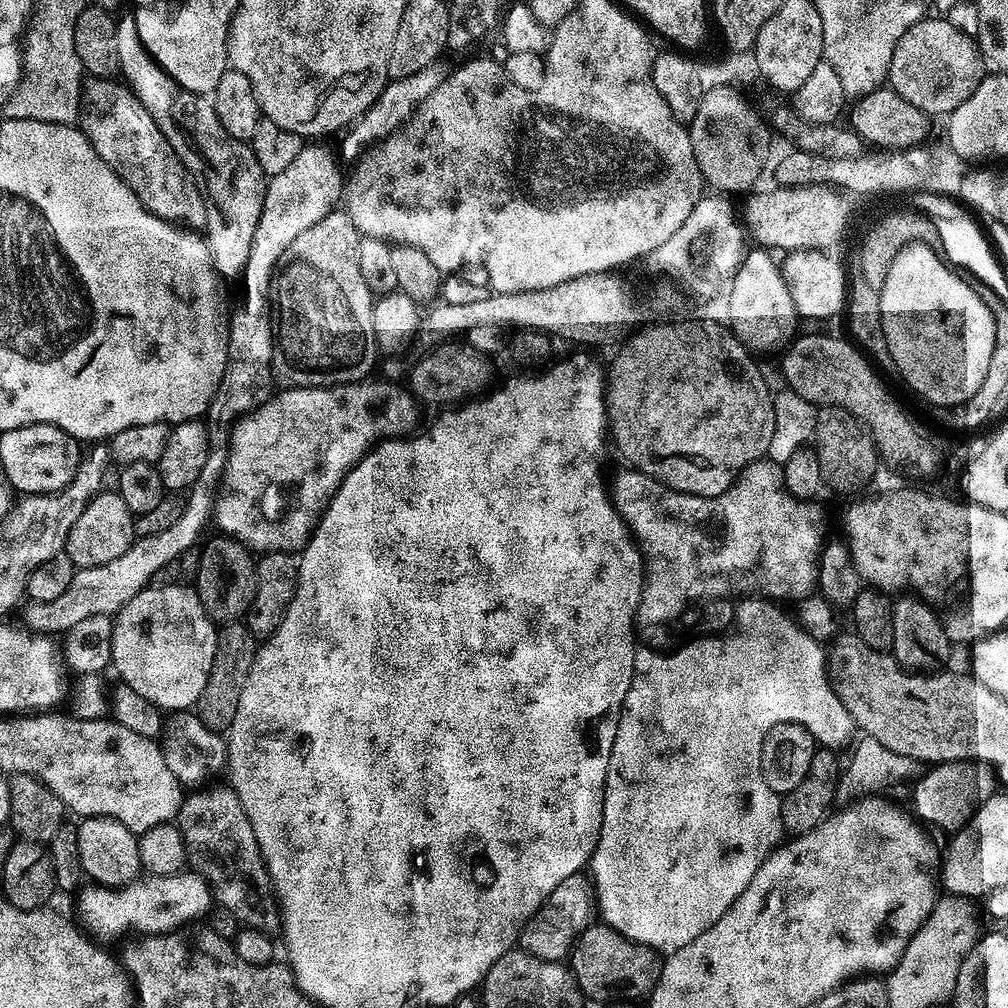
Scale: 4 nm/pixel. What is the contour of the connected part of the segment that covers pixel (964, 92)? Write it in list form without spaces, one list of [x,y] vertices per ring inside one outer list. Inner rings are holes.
[[[922,18],[898,38],[898,46],[890,58],[887,83],[910,106],[918,106],[925,116],[944,118],[974,94],[985,75],[986,65],[969,35],[955,29],[948,19]]]

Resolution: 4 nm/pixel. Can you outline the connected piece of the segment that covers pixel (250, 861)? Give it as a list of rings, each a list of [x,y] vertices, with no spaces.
[[[231,790],[212,796],[202,793],[185,795],[178,817],[178,827],[188,847],[191,867],[207,878],[219,907],[230,910],[230,914],[234,914],[234,918],[240,921],[243,927],[269,934],[276,934],[276,931],[279,933],[282,928],[280,901],[277,899],[275,889],[272,888],[272,879],[262,858],[262,850],[258,850],[258,838],[254,838],[250,818],[246,818],[246,810],[242,810],[242,802],[238,794]]]

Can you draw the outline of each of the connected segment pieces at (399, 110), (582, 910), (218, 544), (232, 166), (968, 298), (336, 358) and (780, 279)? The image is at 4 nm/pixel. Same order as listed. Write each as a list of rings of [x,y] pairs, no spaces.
[[[440,62],[431,64],[426,70],[420,70],[418,74],[412,74],[410,78],[389,79],[384,85],[382,94],[378,94],[378,98],[365,110],[364,115],[343,133],[345,136],[340,144],[341,154],[353,162],[359,161],[369,148],[399,131],[416,113],[418,106],[426,102],[426,98],[430,98],[430,94],[434,94],[434,90],[438,90],[438,86],[446,78],[446,71],[444,72],[442,65],[443,63]]]
[[[587,875],[564,879],[546,898],[546,902],[520,931],[519,951],[543,960],[563,961],[571,953],[572,944],[594,920],[594,885]]]
[[[216,534],[213,540],[205,539],[200,548],[200,561],[194,587],[202,606],[214,622],[236,622],[247,613],[256,593],[256,560],[241,540]]]
[[[121,11],[116,16],[119,75],[132,89],[133,94],[138,98],[138,102],[142,102],[142,106],[146,106],[150,118],[154,118],[154,122],[158,122],[158,130],[162,130],[162,134],[166,134],[170,146],[174,146],[178,158],[186,166],[188,173],[195,178],[200,193],[204,195],[206,214],[208,215],[206,245],[207,252],[212,256],[213,268],[221,277],[232,276],[235,272],[237,275],[250,252],[250,246],[254,240],[254,230],[258,228],[258,218],[262,218],[262,202],[264,201],[264,189],[266,187],[266,177],[262,166],[258,166],[258,158],[254,158],[251,143],[226,134],[226,126],[222,126],[222,122],[218,122],[218,114],[207,95],[185,91],[179,84],[173,84],[160,71],[156,61],[140,44],[135,11],[123,12]]]
[[[911,243],[894,258],[894,264],[886,277],[885,285],[879,290],[882,306],[882,330],[884,341],[896,363],[895,371],[921,396],[932,404],[966,404],[976,394],[978,386],[982,386],[982,378],[986,378],[986,370],[990,370],[990,354],[994,354],[994,318],[962,282],[956,270],[946,263],[944,256],[939,256],[928,245]]]
[[[334,210],[330,214],[326,214],[326,218],[322,218],[322,222],[314,222],[314,226],[310,226],[310,230],[298,234],[298,238],[294,238],[294,242],[290,242],[290,246],[286,246],[282,250],[276,263],[276,271],[273,272],[268,286],[272,331],[274,333],[272,375],[277,385],[284,388],[332,388],[335,384],[355,384],[363,381],[367,377],[364,375],[375,366],[378,349],[374,338],[374,314],[372,313],[374,294],[370,290],[370,286],[366,286],[366,278],[362,278],[362,269],[358,263],[358,246],[361,239],[361,234],[354,226],[348,211]]]
[[[756,246],[745,251],[744,261],[734,276],[734,282],[728,288],[727,327],[733,336],[737,336],[749,349],[770,348],[781,344],[787,345],[797,335],[796,307],[790,294],[785,273],[773,253],[763,246]]]

